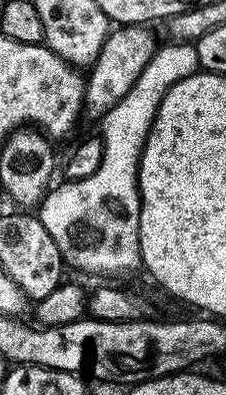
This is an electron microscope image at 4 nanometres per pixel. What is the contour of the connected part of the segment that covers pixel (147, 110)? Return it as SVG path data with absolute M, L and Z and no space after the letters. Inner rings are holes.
M167 42L167 45L156 47L147 65L141 70L137 82L129 86L129 94L117 102L117 106L101 117L103 132L103 157L101 166L89 174L89 178L67 180L60 188L52 187L43 198L37 209L39 221L49 230L49 238L57 242L57 250L61 250L64 265L80 268L83 272L127 272L130 268L139 268L139 159L147 141L149 130L155 121L159 104L165 94L177 82L189 78L200 71L199 59L194 43L181 44Z

